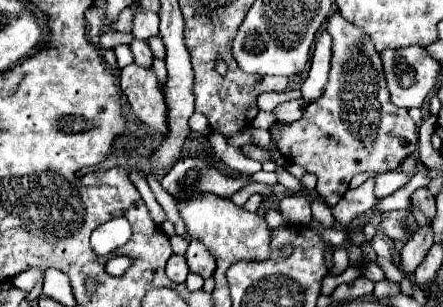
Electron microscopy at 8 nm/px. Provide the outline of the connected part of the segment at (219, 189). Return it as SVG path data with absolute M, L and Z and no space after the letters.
M179 158L161 184L173 198L189 198L203 192L231 198L247 184L247 176L221 172L203 158Z

